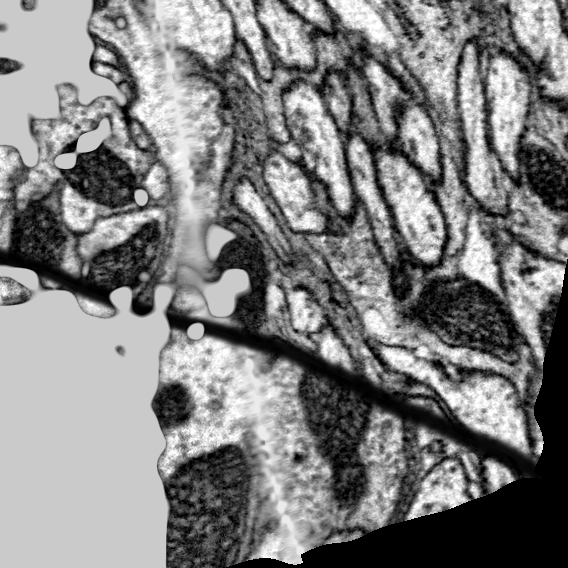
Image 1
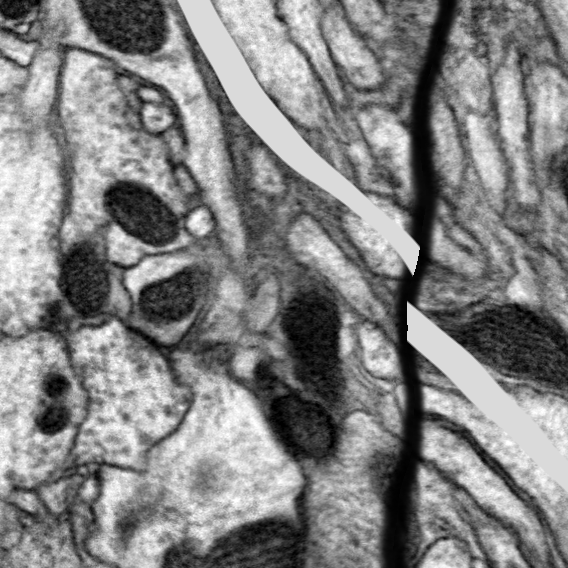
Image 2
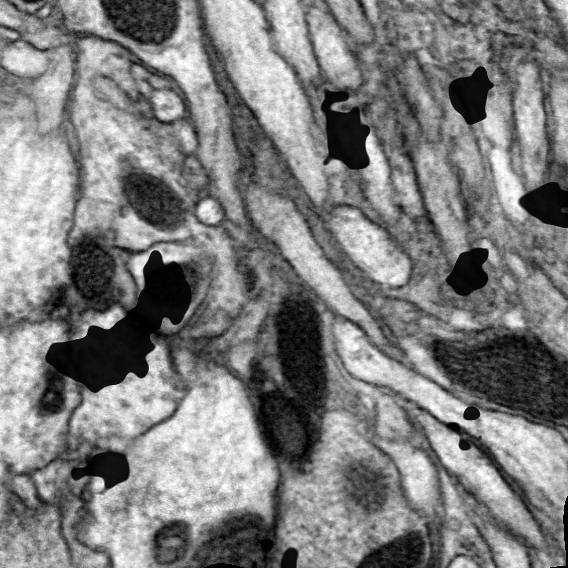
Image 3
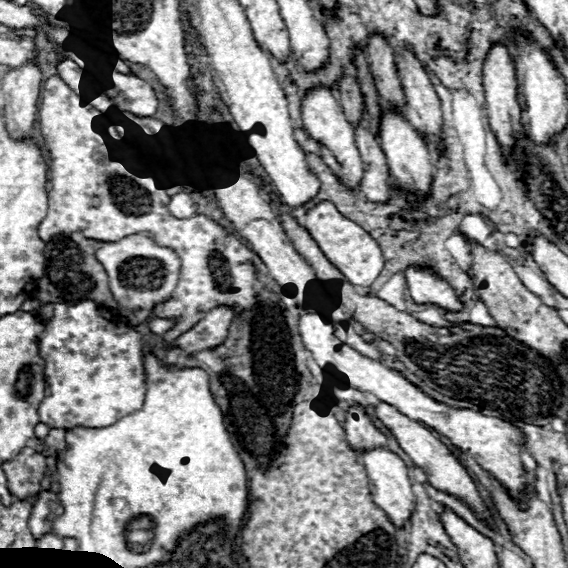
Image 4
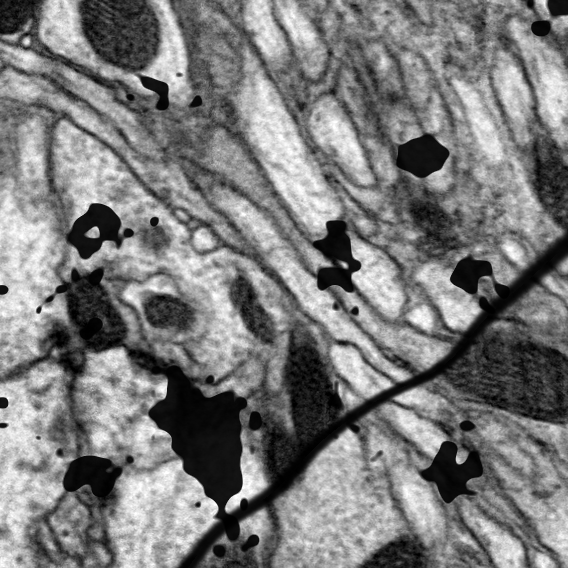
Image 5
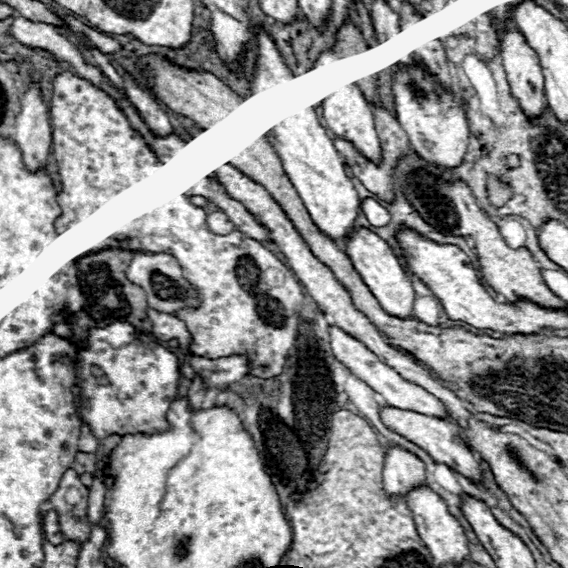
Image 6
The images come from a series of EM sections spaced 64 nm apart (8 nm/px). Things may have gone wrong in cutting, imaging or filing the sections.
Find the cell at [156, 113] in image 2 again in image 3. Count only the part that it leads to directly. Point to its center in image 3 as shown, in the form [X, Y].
[169, 106]

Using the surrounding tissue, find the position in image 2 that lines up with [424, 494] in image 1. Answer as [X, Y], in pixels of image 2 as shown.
[427, 567]

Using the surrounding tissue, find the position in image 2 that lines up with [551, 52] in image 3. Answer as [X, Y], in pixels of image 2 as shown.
[523, 10]

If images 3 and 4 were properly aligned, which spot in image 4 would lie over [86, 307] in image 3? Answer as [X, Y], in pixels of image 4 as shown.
[57, 298]

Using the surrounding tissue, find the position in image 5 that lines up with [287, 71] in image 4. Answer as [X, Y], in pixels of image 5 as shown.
[297, 96]

